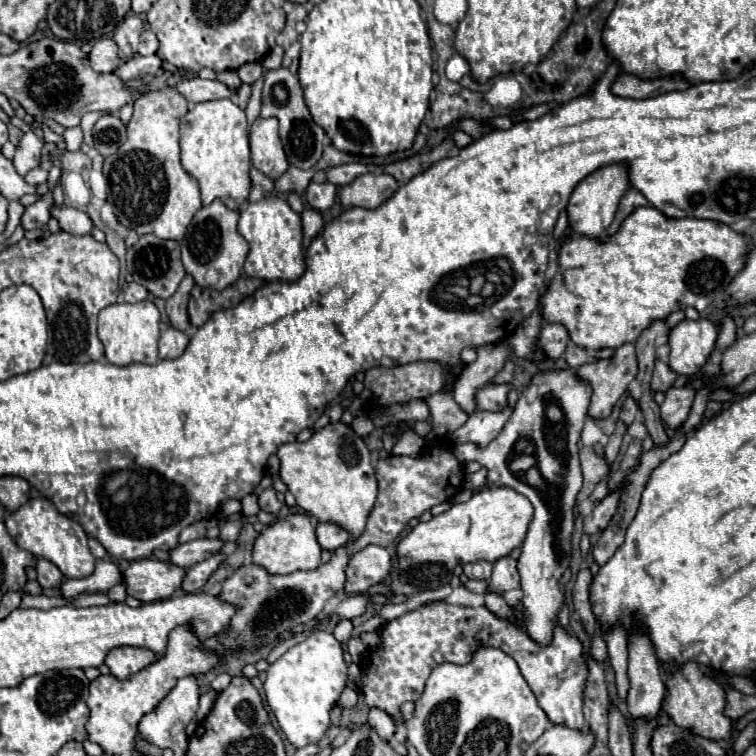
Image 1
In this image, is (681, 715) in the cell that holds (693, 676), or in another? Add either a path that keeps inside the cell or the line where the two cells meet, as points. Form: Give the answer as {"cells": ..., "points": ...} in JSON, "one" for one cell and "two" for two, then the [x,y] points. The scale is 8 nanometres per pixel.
{"cells":"one","points":[[702,700]]}

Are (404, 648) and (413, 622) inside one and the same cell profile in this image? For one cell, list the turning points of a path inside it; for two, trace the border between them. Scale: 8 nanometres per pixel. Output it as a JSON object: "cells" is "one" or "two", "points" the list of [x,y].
{"cells":"one","points":[[413,635]]}

